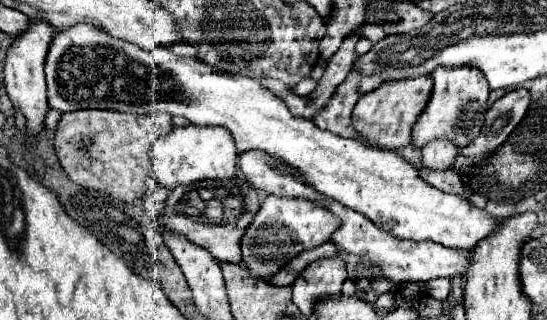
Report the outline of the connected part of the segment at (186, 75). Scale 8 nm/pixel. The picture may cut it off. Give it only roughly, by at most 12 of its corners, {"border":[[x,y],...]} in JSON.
{"border":[[93,24],[55,32],[51,108],[223,126],[397,238],[499,226],[397,152],[291,116],[257,80]]}

